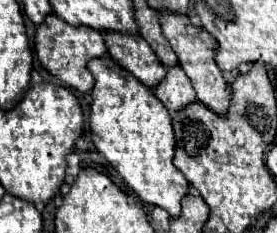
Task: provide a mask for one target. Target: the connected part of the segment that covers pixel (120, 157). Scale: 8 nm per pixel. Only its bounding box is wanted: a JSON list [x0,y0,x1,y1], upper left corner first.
[89,57,189,217]

